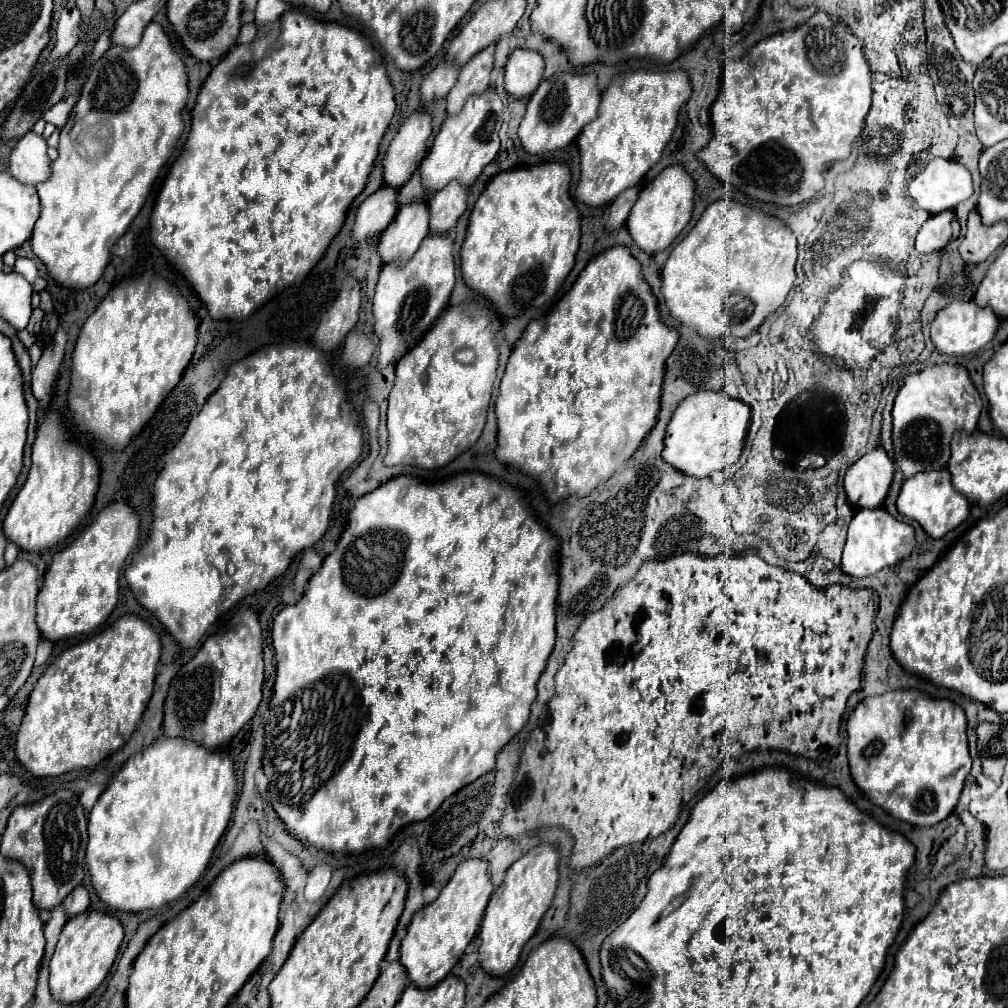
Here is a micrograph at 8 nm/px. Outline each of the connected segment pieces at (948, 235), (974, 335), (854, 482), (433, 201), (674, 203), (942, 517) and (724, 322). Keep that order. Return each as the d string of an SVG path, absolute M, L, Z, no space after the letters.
M953 211L931 215L917 233L915 249L919 253L935 253L959 237L959 221Z
M973 301L965 303L951 303L937 311L933 323L931 323L931 341L939 353L945 355L969 355L979 351L983 345L987 345L995 331L999 327L999 317L993 309L977 307Z
M875 447L855 461L845 475L845 493L851 505L881 507L895 475L895 465L883 447Z
M451 181L451 185L445 185L439 193L435 193L429 199L429 229L431 233L447 233L455 227L457 219L467 209L467 189L459 185L457 181Z
M671 165L663 169L649 185L643 187L643 193L639 193L639 199L633 205L631 215L627 219L627 229L635 245L649 255L669 247L673 239L691 221L693 199L695 199L695 183L689 177L689 173L681 165Z
M947 469L939 471L923 471L911 479L905 479L901 493L897 497L897 511L913 521L917 521L927 535L933 539L943 537L945 533L953 531L969 517L969 501L961 493L957 493L951 485L951 473Z
M721 199L711 203L687 237L671 251L661 269L661 293L671 315L687 327L697 329L701 337L747 337L775 313L795 285L797 239L793 231L777 217L755 211L751 205Z

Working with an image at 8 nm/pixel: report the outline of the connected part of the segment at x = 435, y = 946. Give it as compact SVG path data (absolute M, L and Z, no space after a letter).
M485 859L461 861L439 897L413 917L405 939L401 941L401 965L407 969L411 983L419 987L433 987L449 975L453 965L465 953L473 935L481 927L481 917L493 893L487 867L489 863Z

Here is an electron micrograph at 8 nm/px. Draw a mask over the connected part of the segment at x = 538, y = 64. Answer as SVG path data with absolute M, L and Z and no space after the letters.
M515 49L505 65L505 89L515 97L529 97L541 77L543 77L545 61L541 53L529 49Z

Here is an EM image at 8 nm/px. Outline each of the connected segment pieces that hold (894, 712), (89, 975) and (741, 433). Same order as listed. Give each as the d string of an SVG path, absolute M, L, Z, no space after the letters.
M895 689L877 697L863 699L849 715L847 733L853 781L875 805L885 809L889 815L919 827L931 827L951 815L959 801L965 779L971 773L967 719L959 705L947 699L933 699L917 689Z
M87 909L67 921L63 927L63 933L59 937L59 945L55 947L55 953L49 961L49 989L55 1001L61 1003L79 1003L85 997L89 997L107 977L111 971L119 945L123 941L123 927L119 919Z
M699 391L695 395L689 395L679 403L667 425L663 459L677 471L695 479L711 477L737 463L743 451L749 419L751 409L725 391Z

